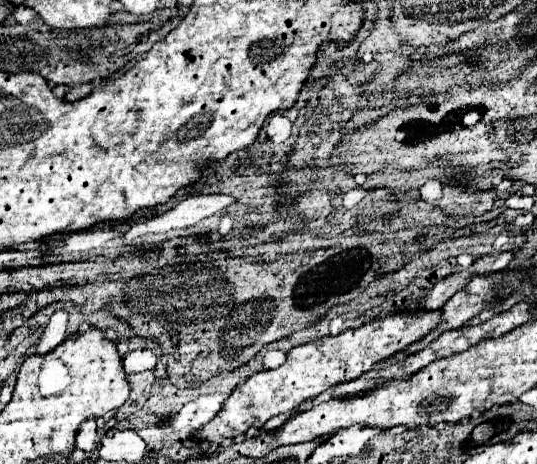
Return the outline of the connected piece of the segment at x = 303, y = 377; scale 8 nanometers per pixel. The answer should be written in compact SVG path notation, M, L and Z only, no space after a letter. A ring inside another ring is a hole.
M404 313L378 315L372 323L366 323L358 329L348 329L336 337L324 337L314 343L294 347L288 353L284 365L270 371L258 371L252 377L248 377L244 385L234 389L224 401L216 419L212 419L202 429L194 431L192 437L196 441L206 439L210 443L220 445L226 439L236 439L244 435L250 427L262 427L270 417L280 413L290 413L300 403L314 399L326 389L360 377L382 359L388 359L394 353L406 349L410 343L420 341L438 323L440 323L440 313L420 313L420 317L412 313L410 315L404 315Z

